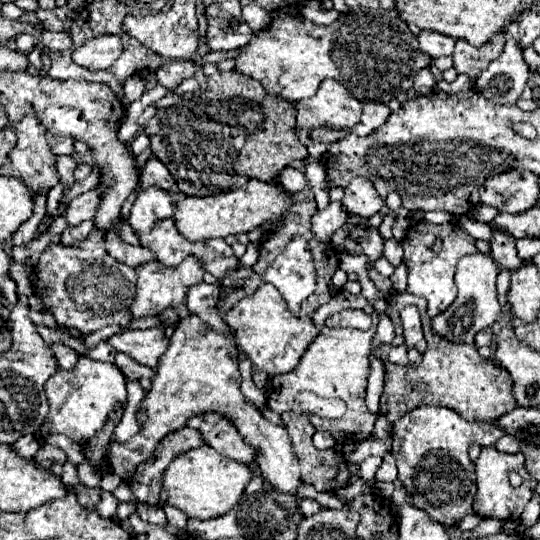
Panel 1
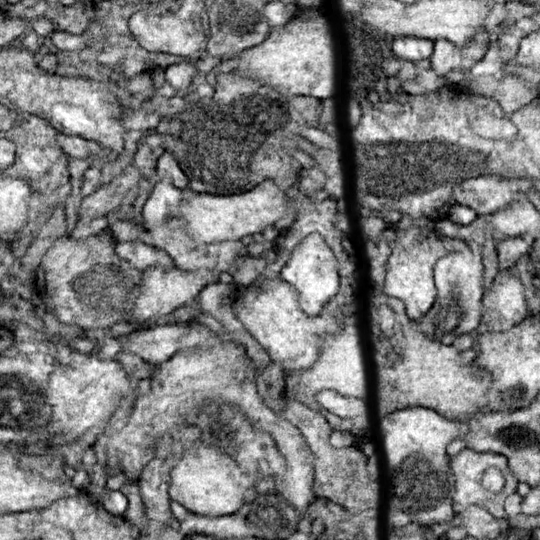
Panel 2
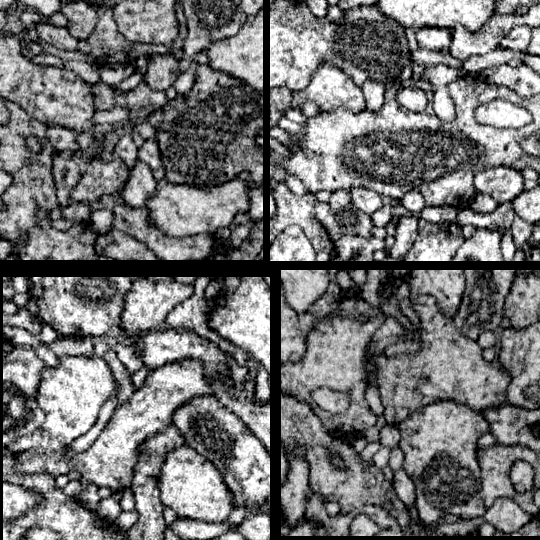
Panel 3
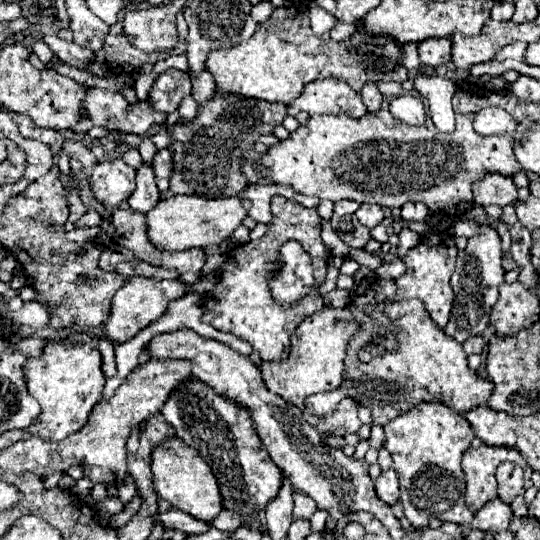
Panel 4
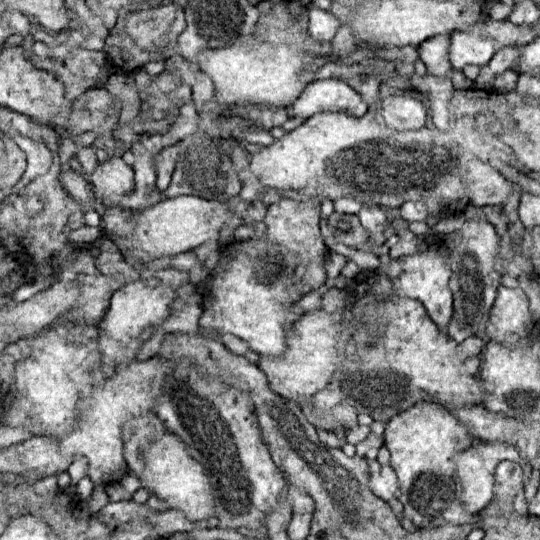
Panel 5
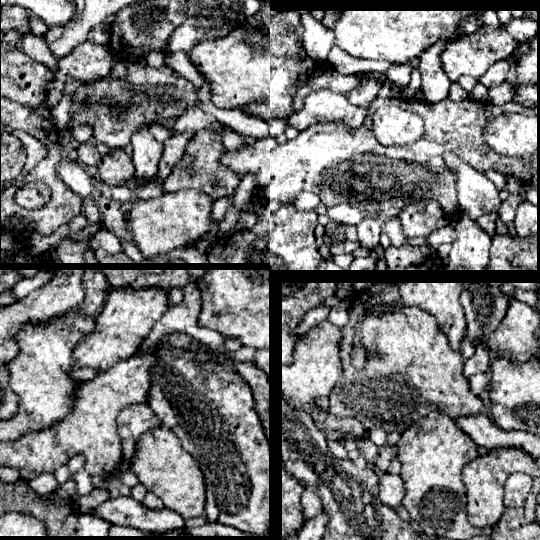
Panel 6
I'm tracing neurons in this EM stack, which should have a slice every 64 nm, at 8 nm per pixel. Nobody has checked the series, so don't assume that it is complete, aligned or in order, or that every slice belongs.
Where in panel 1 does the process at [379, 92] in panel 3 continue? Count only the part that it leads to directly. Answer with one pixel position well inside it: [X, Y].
[374, 115]

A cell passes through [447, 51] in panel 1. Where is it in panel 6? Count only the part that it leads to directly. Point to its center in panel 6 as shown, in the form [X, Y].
[436, 86]

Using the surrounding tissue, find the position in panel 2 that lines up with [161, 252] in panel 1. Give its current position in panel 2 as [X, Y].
[174, 251]

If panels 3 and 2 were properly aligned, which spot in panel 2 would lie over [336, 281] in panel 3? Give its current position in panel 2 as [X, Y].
[348, 283]

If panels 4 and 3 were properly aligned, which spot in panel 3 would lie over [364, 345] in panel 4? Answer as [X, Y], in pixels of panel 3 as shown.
[375, 341]

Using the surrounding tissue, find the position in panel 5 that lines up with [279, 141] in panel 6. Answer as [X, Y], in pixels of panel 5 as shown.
[283, 130]

